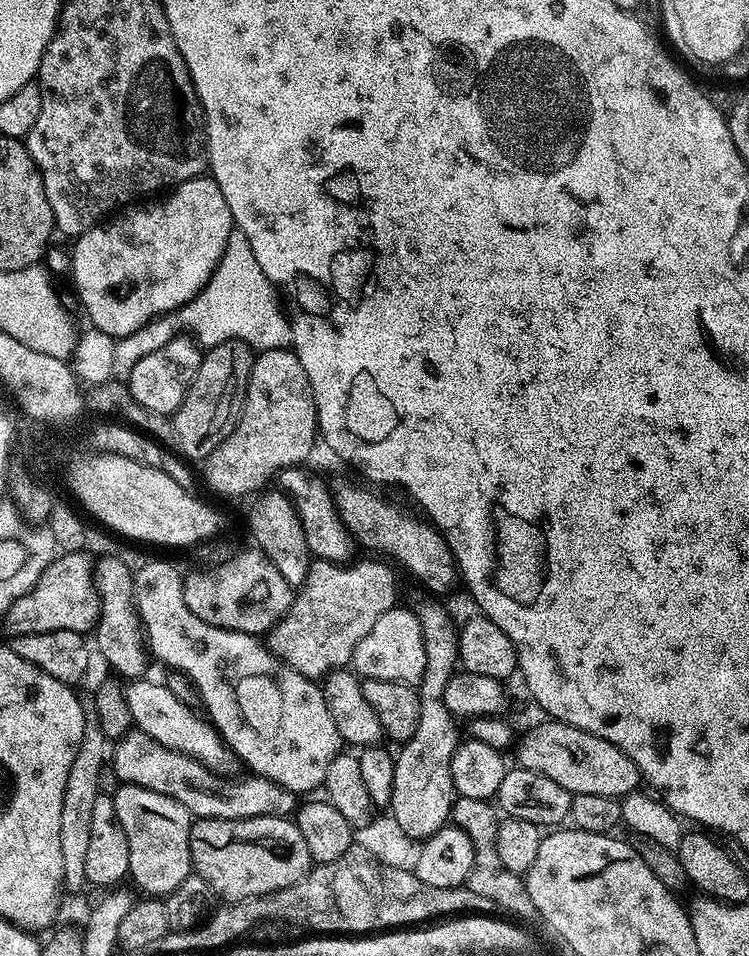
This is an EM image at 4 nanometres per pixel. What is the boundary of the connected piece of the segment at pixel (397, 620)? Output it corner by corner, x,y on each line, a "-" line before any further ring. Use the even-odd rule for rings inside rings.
397,606
386,610
374,627
354,646
351,671
357,677
386,678
386,682
402,682
413,686
419,685
426,670
426,642
424,641
424,624
408,608

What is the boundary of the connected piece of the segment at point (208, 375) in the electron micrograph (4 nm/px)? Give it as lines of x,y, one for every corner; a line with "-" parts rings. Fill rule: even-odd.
227,340
215,344
201,355
198,374
194,374
182,406
178,406
171,417
178,434
179,451
189,461
207,461
208,455
236,429
240,411
244,409
244,395
248,393
248,379
255,361
254,349
245,340

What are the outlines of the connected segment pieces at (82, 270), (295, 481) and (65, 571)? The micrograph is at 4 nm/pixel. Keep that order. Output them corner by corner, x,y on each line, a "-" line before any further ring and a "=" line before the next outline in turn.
201,174
195,176
192,180
175,185
165,196
168,197
161,204
148,204
145,208
125,207
119,214
105,219
103,222
94,225
90,230
83,232
81,236
75,237
73,244
76,245
70,248
70,277
72,276
73,282
76,283
76,296
80,299
85,314
88,315
87,323
93,328
102,330
102,334
110,334
114,338
129,336
137,332
142,326
146,326
149,320
155,320
157,316
165,316
176,311
177,308
188,303
204,288
205,281
212,276
213,269
216,268
218,262
224,256
226,242
230,238
232,231
234,231
234,225
230,214
230,206
226,206
226,198
222,195
218,182
212,179
211,175
=
297,466
294,468
281,468
276,473
274,480
279,491
283,492
292,505
296,507
298,518
302,522
302,530
306,534
306,546
312,551
313,557
317,560
334,560
344,562
354,549
352,535
342,522
342,518
336,512
336,503
332,500
331,487
320,476
307,472
307,467
=
87,551
65,552
57,555
50,566
46,566
42,578
38,578
36,585
2,617
2,624
9,628
12,636
38,634
50,630
74,630
81,634
88,634
95,629
100,615
100,599
96,594
95,581
92,579
94,564
91,559
88,561
88,555

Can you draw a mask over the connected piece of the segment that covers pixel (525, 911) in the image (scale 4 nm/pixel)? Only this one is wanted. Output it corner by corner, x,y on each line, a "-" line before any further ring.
457,795
452,802
451,823
460,828
470,838
474,846
474,866
468,875
467,888
474,890
474,894
482,894
482,898
490,898
497,909
505,908
508,912
513,912
516,916
533,916
537,915
534,902
528,893
528,886
525,877
518,872
506,870
502,866
502,858
498,858
498,826
501,817
494,811
493,805
486,800
478,798
466,798

